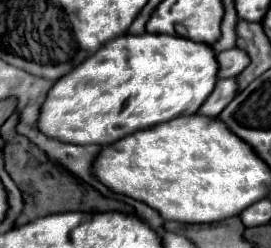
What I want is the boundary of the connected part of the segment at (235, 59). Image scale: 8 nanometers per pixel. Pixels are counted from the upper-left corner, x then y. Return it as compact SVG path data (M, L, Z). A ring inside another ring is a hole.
M233 47L229 51L221 51L217 55L217 63L221 79L237 77L249 65L249 55L245 55L245 51L241 51L239 47Z

